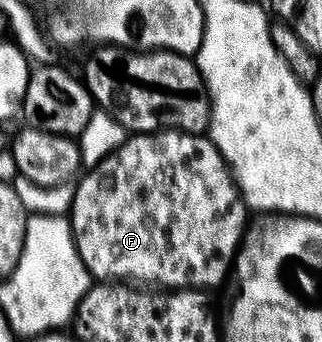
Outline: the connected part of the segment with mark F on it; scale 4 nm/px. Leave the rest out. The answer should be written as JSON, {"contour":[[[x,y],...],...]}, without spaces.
{"contour":[[[159,131],[156,133],[137,133],[132,137],[126,138],[117,150],[112,151],[110,155],[101,160],[96,167],[86,170],[86,175],[80,176],[81,184],[77,187],[77,192],[73,195],[73,215],[71,214],[71,222],[73,225],[73,243],[77,246],[83,265],[88,269],[90,276],[97,281],[132,281],[137,285],[156,285],[161,289],[210,289],[209,287],[217,287],[225,279],[225,274],[230,274],[231,264],[235,259],[235,252],[238,250],[239,244],[242,242],[241,230],[244,229],[245,223],[241,219],[233,219],[232,211],[236,209],[237,203],[239,207],[239,199],[235,191],[235,180],[231,174],[230,168],[227,166],[225,159],[222,157],[220,151],[217,150],[216,145],[213,144],[212,139],[206,137],[201,133],[186,133],[184,131]]]}

